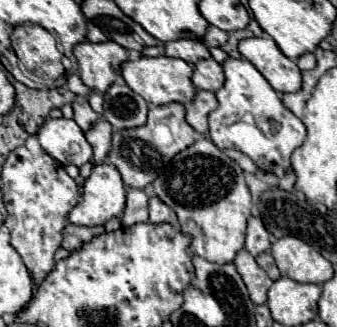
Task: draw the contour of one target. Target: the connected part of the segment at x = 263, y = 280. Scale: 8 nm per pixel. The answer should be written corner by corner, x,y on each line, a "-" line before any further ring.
245,248
237,252
233,264
237,266
237,272
243,278
253,304
265,304
267,302
267,290
273,284
273,280
267,276
267,272
255,262
255,258

